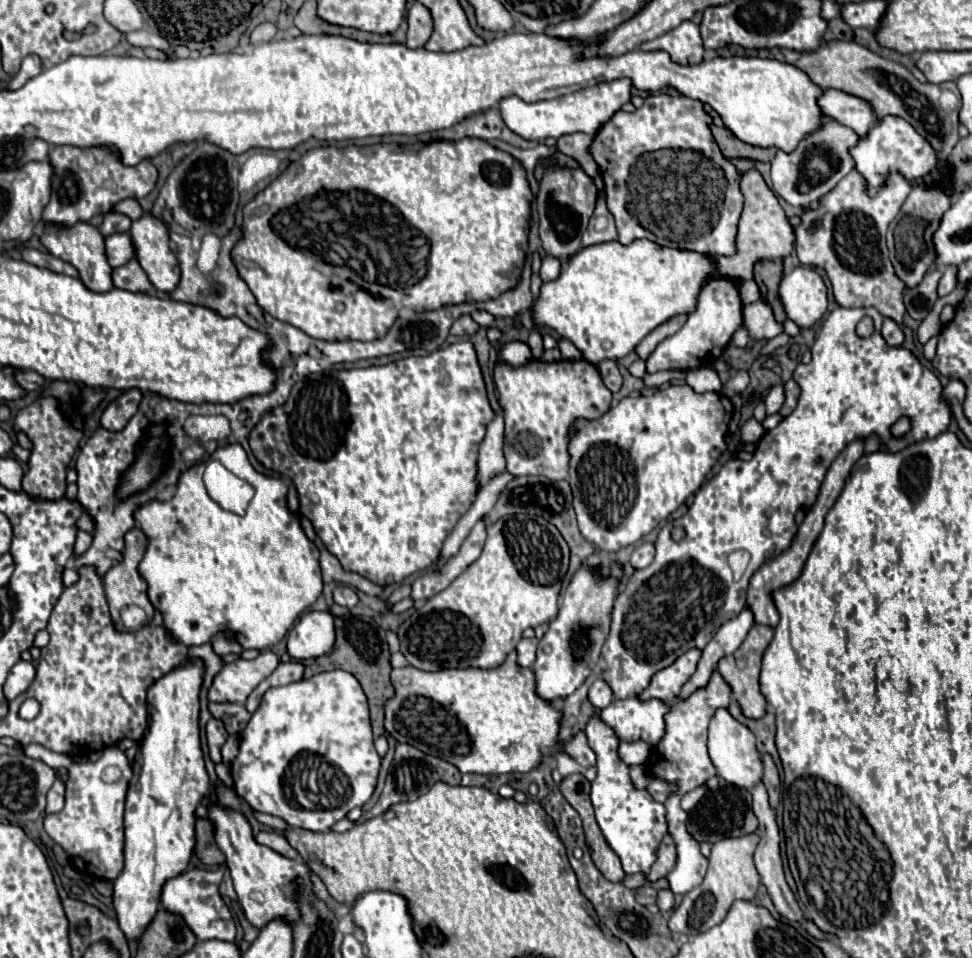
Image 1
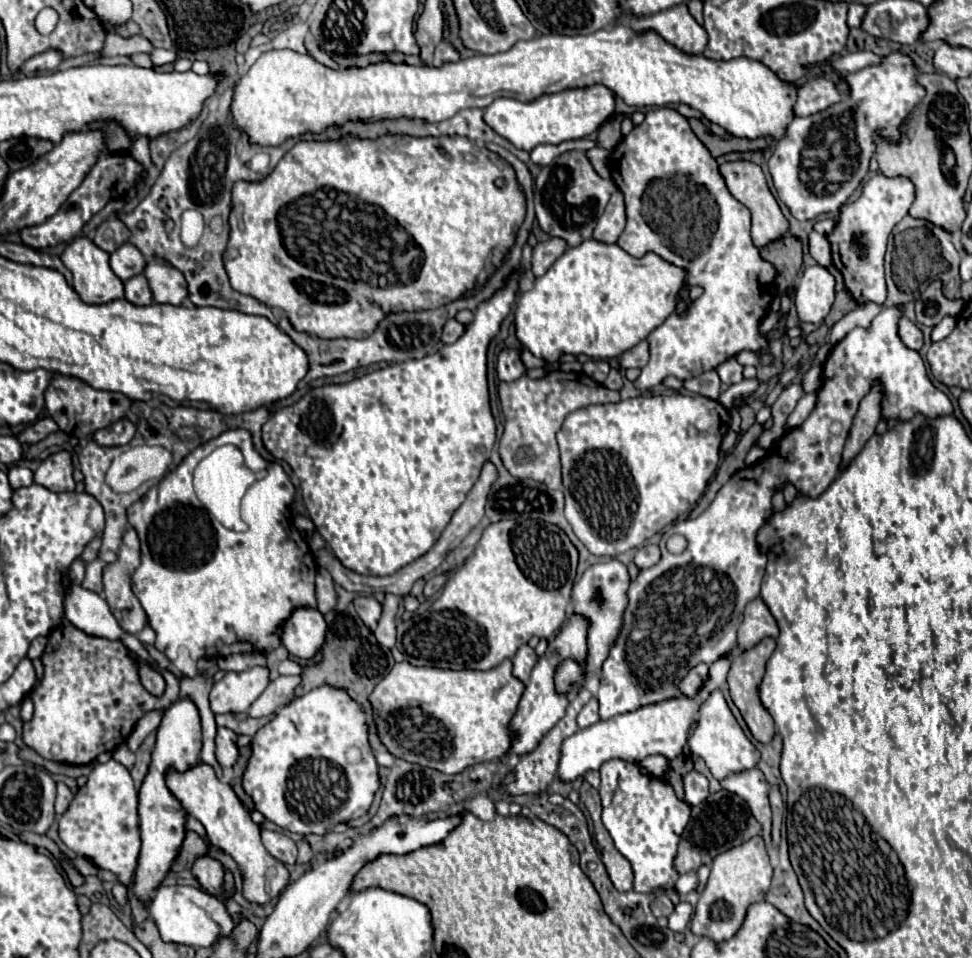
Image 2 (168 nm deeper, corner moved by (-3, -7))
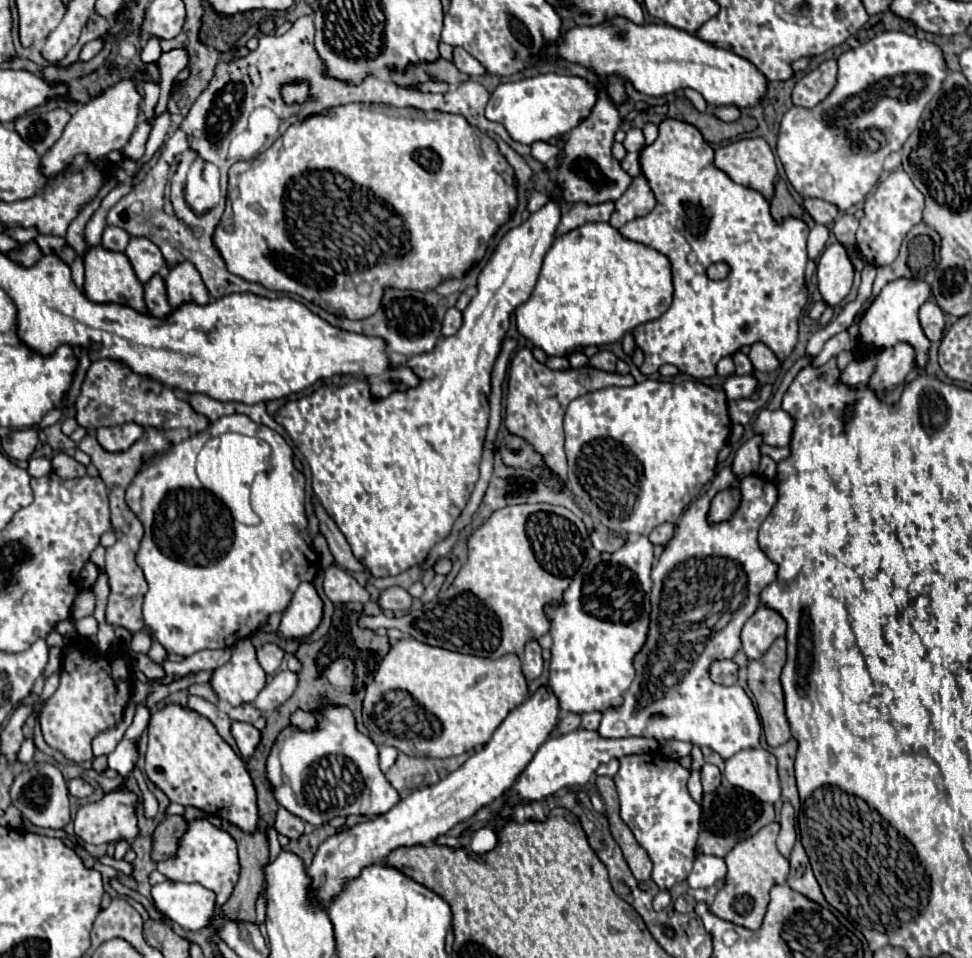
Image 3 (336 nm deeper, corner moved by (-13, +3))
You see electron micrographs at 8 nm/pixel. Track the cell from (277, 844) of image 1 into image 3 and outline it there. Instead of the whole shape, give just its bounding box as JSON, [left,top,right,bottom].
[275,808,303,838]

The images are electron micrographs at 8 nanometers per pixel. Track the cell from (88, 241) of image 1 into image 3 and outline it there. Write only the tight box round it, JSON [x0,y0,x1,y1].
[85,246,149,314]

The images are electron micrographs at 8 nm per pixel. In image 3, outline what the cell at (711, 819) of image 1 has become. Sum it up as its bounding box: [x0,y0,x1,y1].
[697,784,775,856]

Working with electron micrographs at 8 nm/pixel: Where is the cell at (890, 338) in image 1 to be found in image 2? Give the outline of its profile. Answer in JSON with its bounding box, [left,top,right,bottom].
[899,316,923,350]

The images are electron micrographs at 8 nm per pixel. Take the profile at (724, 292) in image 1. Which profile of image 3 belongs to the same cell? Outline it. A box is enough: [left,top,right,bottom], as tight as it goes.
[619,118,809,378]

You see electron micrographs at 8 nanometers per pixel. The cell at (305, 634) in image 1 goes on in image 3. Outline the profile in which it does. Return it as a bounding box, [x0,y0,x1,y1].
[279,582,323,638]

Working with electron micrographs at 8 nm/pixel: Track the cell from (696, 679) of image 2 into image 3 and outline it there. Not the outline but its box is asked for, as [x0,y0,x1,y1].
[709,660,739,686]

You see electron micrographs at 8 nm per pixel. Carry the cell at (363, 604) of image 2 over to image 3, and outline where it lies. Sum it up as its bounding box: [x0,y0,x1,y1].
[379,588,411,612]

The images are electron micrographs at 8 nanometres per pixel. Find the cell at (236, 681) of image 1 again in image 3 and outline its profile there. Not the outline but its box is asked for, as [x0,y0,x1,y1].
[209,638,265,706]

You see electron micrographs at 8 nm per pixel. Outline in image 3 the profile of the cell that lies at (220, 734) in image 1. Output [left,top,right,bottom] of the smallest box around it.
[231,722,261,758]

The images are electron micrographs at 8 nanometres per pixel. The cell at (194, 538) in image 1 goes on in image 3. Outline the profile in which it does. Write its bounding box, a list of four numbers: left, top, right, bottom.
[125,414,319,656]

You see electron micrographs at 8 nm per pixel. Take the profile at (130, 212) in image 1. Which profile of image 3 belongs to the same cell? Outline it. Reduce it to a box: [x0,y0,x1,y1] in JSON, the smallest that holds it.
[66,177,114,256]

